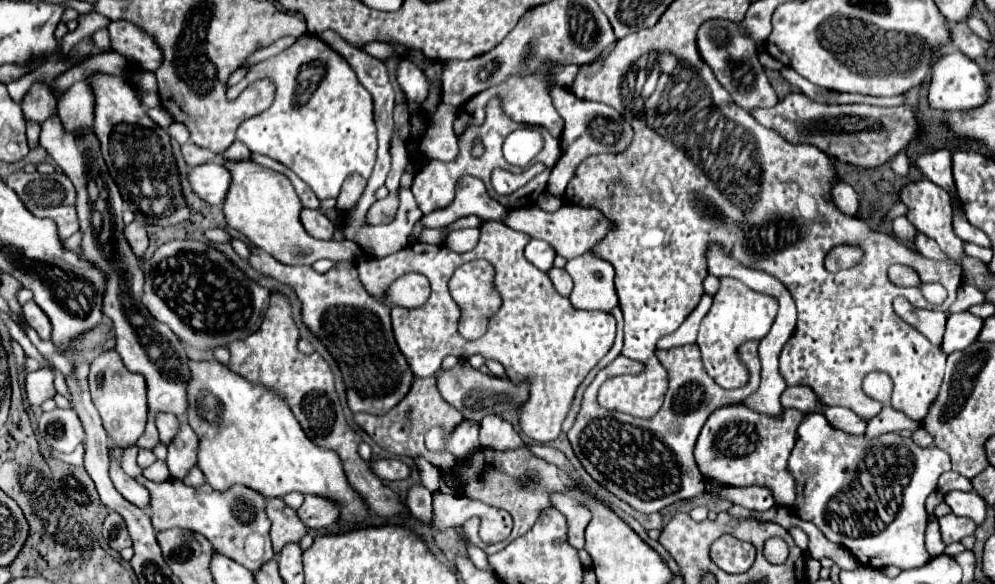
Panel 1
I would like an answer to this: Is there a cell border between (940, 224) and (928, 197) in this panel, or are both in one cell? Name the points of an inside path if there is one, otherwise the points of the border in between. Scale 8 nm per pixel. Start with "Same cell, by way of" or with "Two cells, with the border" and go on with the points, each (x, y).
Same cell, by way of (924, 217)

